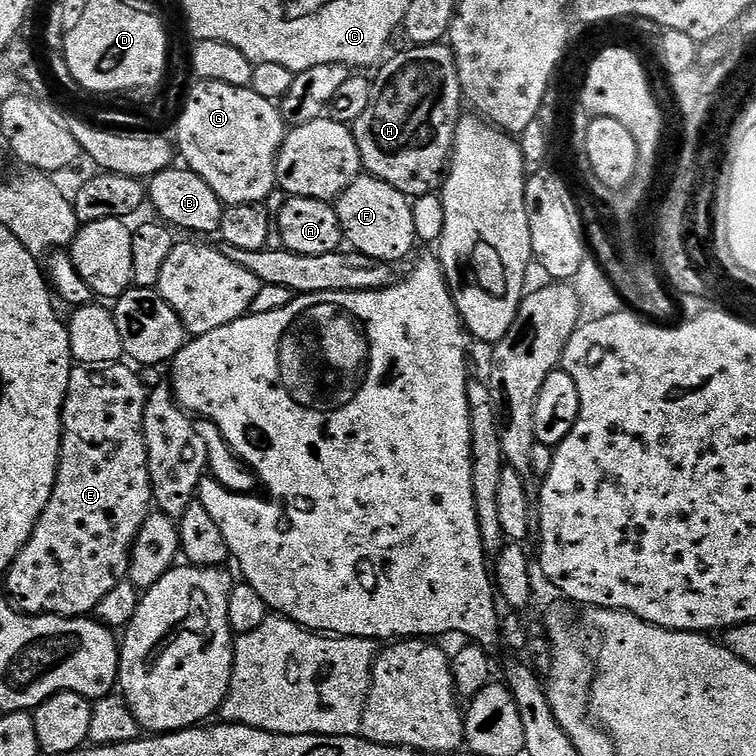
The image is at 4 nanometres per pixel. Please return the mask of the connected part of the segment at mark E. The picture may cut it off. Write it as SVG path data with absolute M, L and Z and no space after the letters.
M127 363L118 364L76 364L70 374L68 393L64 399L64 413L60 416L60 465L56 471L54 490L50 494L50 502L46 502L46 510L38 518L34 526L32 536L26 542L26 546L16 556L15 562L8 567L6 579L8 579L7 595L11 603L21 612L30 616L83 616L95 613L98 602L110 594L121 584L128 574L128 557L132 555L132 543L140 532L142 522L150 515L152 503L152 483L148 473L148 451L144 441L144 411L148 401L149 389L144 388L140 376L135 372L135 367Z

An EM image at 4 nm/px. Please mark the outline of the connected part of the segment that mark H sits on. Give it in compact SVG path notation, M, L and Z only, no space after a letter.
M444 42L438 44L408 46L408 49L406 49L405 52L400 52L397 56L390 56L391 55L379 65L379 68L381 68L380 73L376 76L376 80L374 76L374 79L371 81L372 93L370 94L370 102L366 106L366 110L362 110L362 114L351 125L352 137L356 139L356 145L360 151L360 163L363 171L367 173L367 175L376 176L382 182L390 182L390 186L394 186L394 190L398 190L401 194L409 198L439 193L448 170L448 161L452 158L452 143L456 137L456 127L458 126L458 122L462 115L460 104L463 105L465 103L464 93L460 91L460 83L458 82L456 60L452 57L451 47Z

